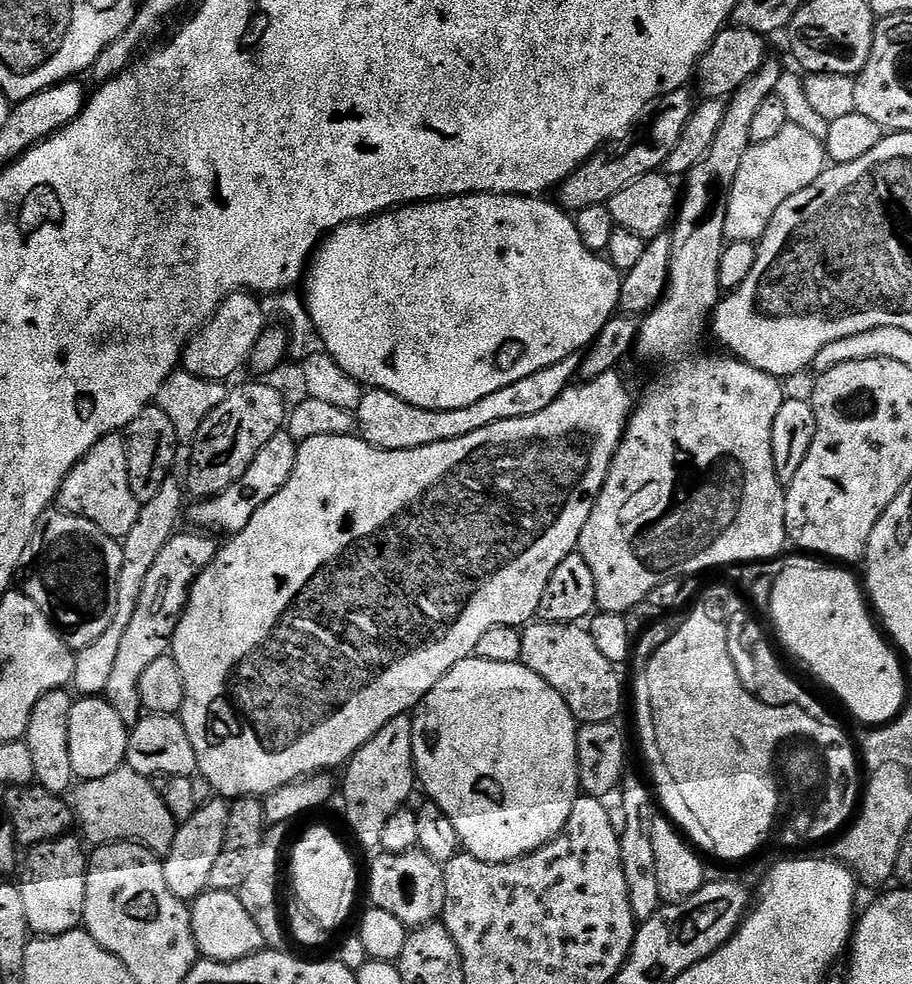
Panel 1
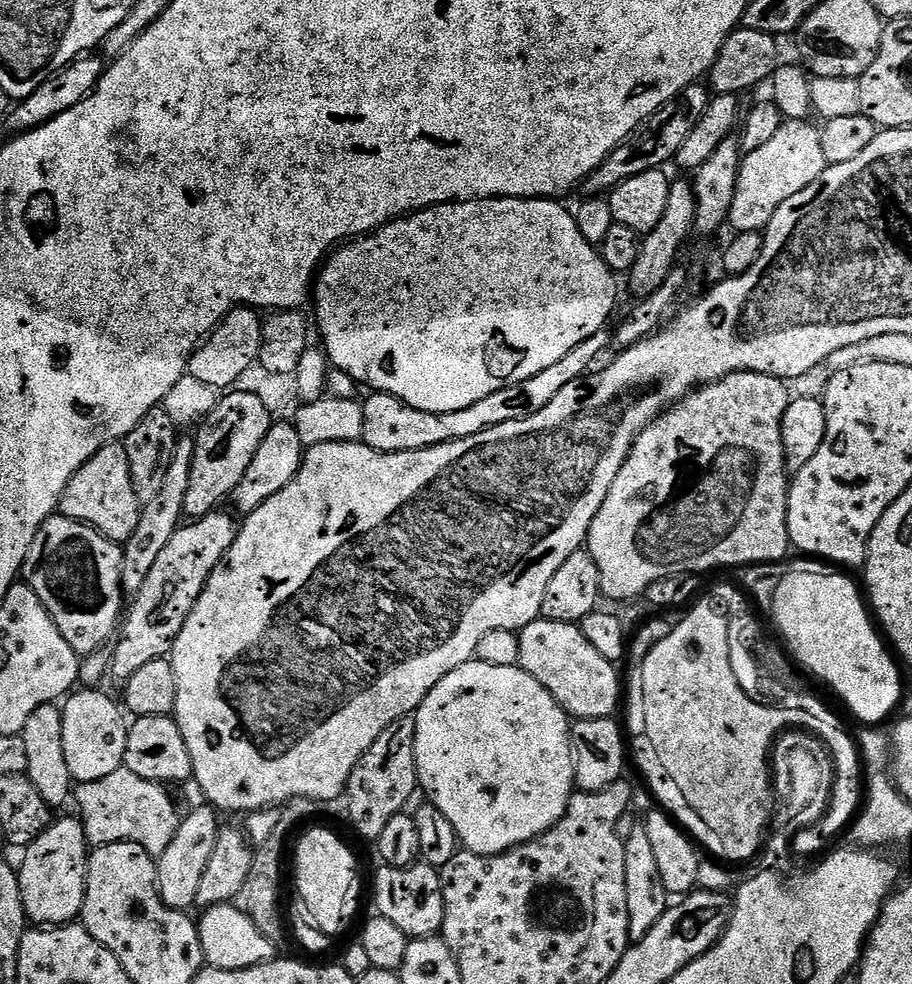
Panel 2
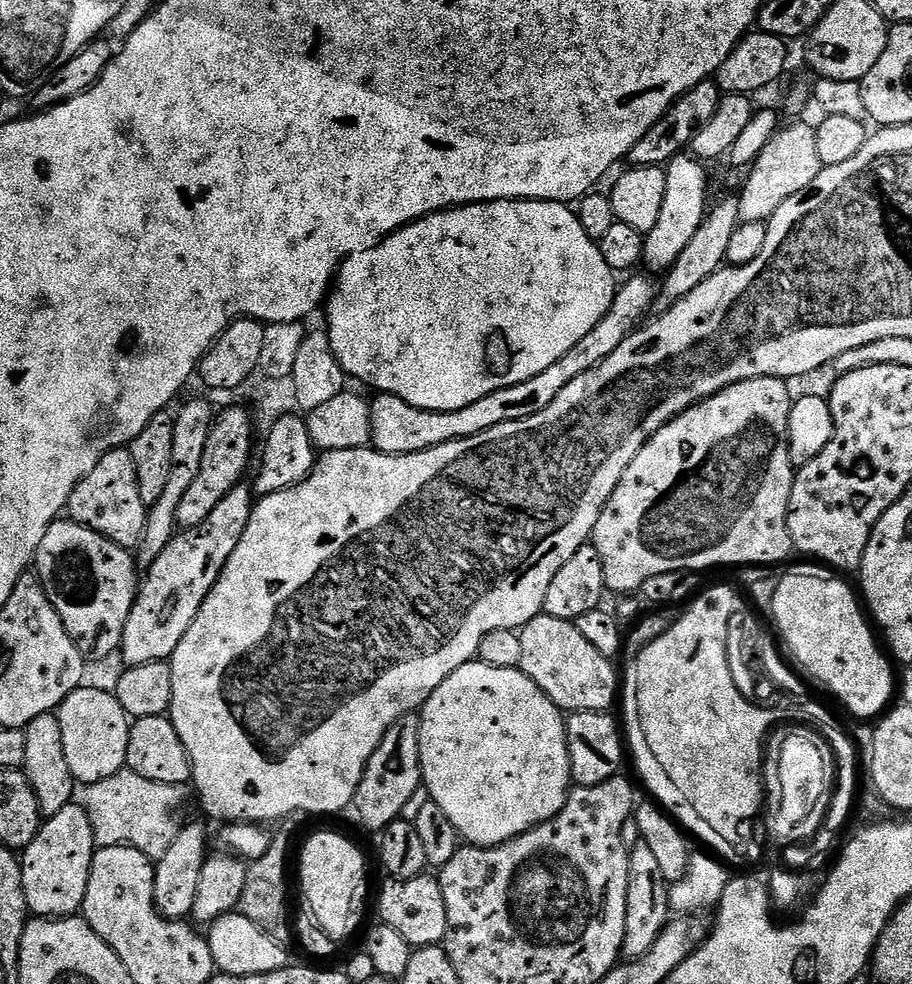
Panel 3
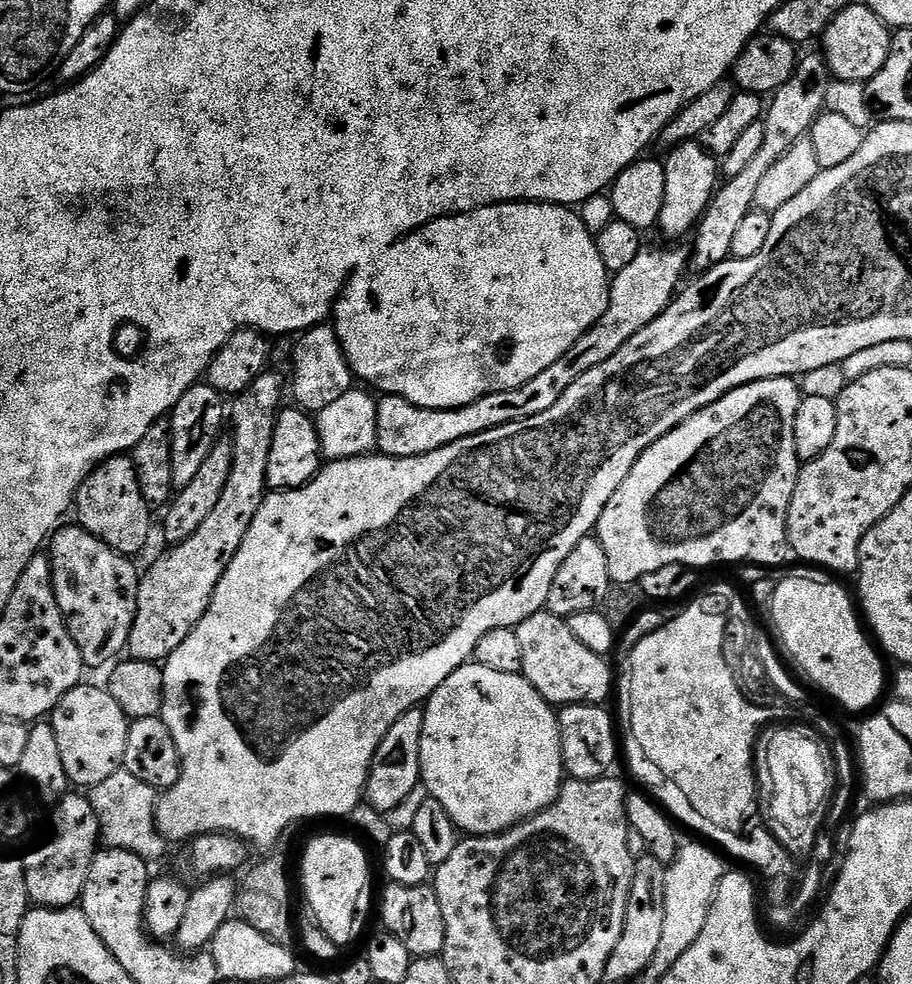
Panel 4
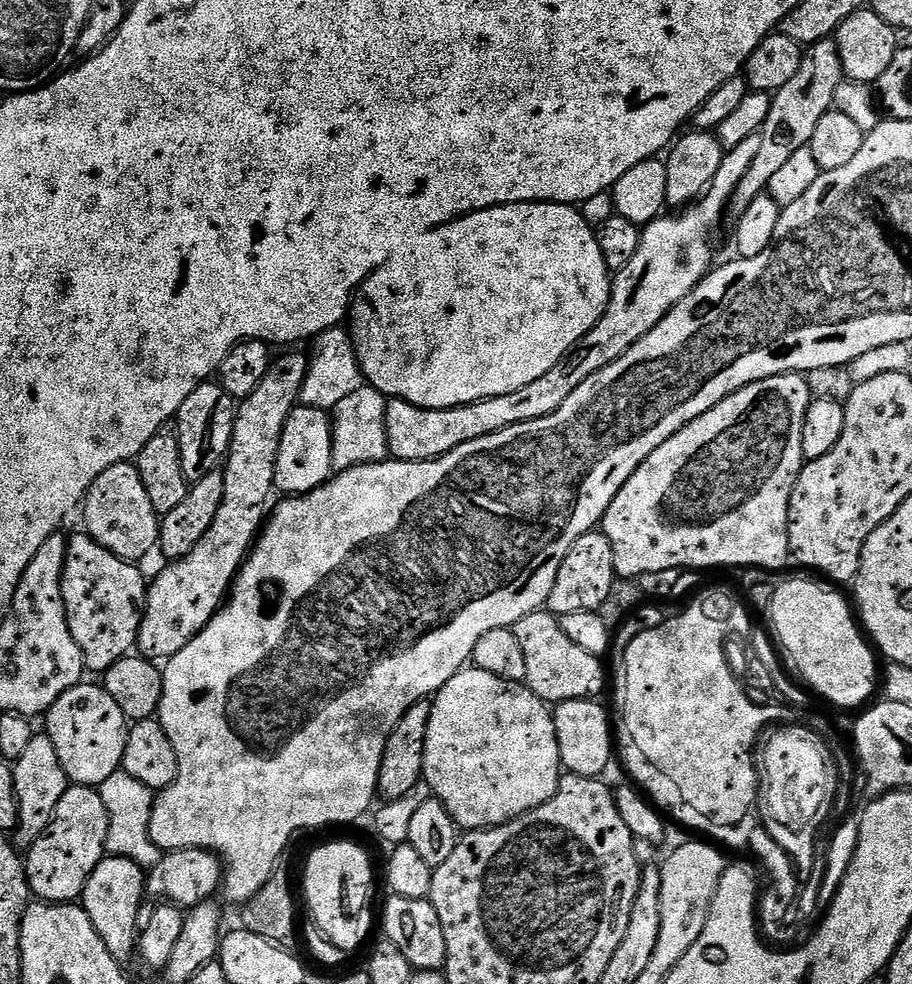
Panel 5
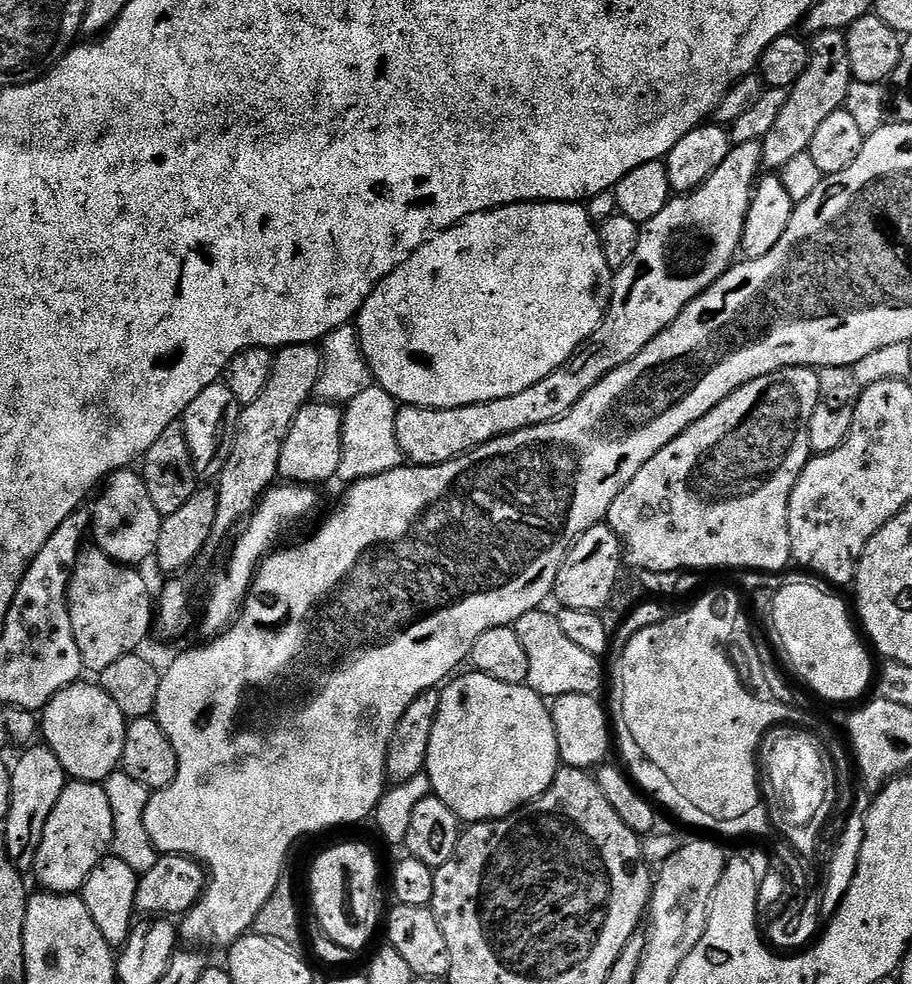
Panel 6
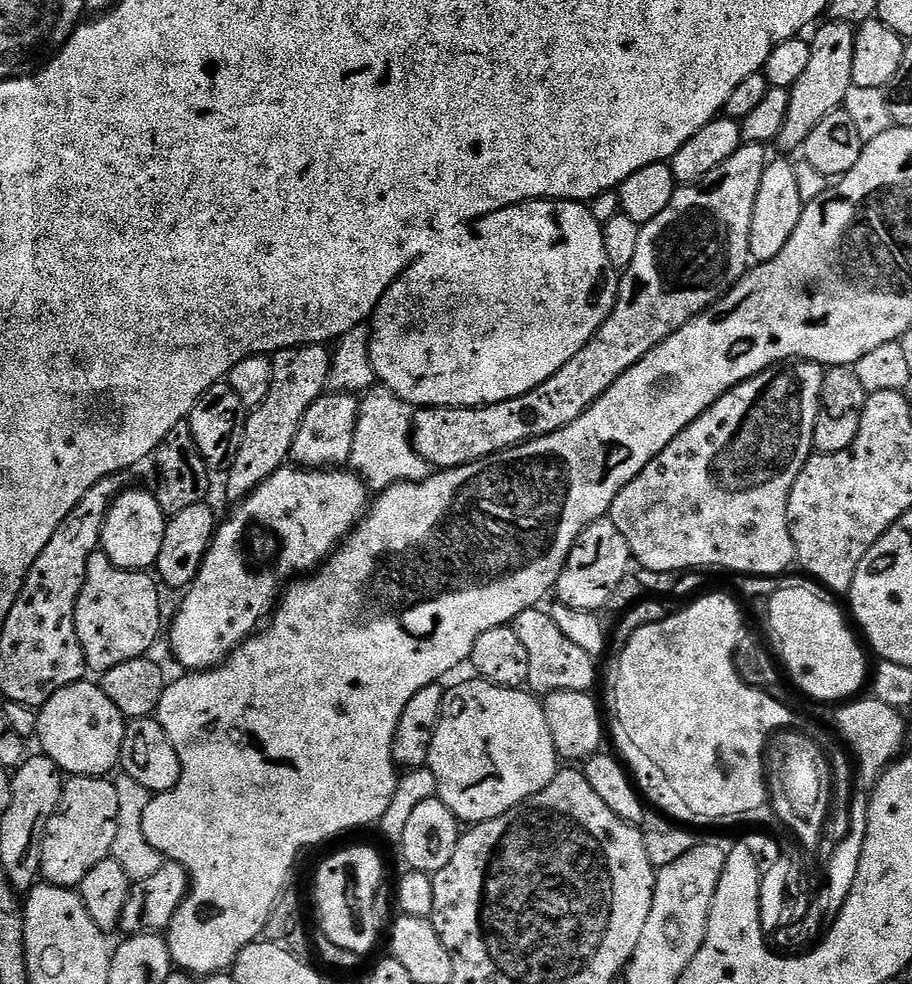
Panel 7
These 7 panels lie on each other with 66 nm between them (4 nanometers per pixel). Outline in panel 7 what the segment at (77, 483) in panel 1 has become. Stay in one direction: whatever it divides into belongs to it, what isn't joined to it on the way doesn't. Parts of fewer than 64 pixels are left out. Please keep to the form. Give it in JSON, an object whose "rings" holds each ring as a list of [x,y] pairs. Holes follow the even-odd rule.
{"rings":[[[128,488],[117,492],[102,522],[99,551],[105,552],[114,566],[131,572],[155,569],[158,550],[162,550],[162,538],[168,521],[162,506],[158,506],[155,491],[144,488]]]}

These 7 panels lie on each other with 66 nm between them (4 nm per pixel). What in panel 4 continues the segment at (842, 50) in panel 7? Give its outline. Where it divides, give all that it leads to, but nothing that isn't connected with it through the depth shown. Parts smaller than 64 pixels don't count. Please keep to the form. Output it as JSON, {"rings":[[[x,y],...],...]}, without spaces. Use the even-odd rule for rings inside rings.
{"rings":[[[801,55],[791,78],[777,92],[771,93],[770,103],[762,117],[764,126],[762,147],[743,170],[738,170],[738,174],[727,177],[726,182],[717,187],[704,216],[694,229],[696,241],[690,244],[690,268],[693,273],[708,272],[731,257],[734,233],[738,231],[740,223],[746,219],[746,214],[754,211],[758,185],[762,183],[762,178],[766,178],[770,166],[774,166],[774,162],[778,162],[778,158],[782,158],[782,154],[786,154],[790,146],[794,146],[811,133],[812,124],[817,116],[825,111],[826,90],[833,79],[832,71],[828,69],[828,63],[823,55]]]}

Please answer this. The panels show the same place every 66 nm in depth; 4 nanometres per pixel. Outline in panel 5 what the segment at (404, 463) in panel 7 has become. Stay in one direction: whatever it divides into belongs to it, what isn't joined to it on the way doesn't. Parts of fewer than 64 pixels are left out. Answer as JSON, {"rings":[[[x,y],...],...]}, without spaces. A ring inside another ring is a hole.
{"rings":[[[363,386],[334,408],[332,417],[332,467],[336,472],[345,472],[363,464],[380,464],[389,459],[386,438],[386,410],[388,400],[377,388]]]}

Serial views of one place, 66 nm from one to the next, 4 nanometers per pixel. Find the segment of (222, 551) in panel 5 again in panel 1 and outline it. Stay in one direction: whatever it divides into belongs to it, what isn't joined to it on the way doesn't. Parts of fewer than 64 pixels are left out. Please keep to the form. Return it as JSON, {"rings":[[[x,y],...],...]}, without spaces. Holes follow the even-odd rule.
{"rings":[[[196,530],[181,531],[172,536],[166,546],[162,546],[162,554],[150,566],[150,575],[142,586],[142,594],[138,598],[138,610],[134,610],[134,618],[130,626],[126,626],[126,634],[118,649],[118,658],[114,658],[114,671],[110,674],[110,682],[102,693],[103,699],[114,706],[118,718],[126,725],[133,725],[142,718],[138,682],[142,682],[142,674],[154,658],[165,655],[172,643],[172,636],[180,621],[180,615],[188,604],[188,590],[196,580],[196,575],[215,558],[218,544],[208,534]]]}

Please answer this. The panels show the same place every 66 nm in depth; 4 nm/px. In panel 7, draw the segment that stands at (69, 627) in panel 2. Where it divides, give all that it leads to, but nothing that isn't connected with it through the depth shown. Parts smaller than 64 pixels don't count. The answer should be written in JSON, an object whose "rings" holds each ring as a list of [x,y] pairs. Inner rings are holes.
{"rings":[[[99,550],[92,553],[86,566],[82,588],[76,599],[76,633],[82,645],[85,665],[96,674],[103,674],[122,662],[149,655],[160,632],[161,585],[155,575],[141,570],[131,572],[114,566]]]}

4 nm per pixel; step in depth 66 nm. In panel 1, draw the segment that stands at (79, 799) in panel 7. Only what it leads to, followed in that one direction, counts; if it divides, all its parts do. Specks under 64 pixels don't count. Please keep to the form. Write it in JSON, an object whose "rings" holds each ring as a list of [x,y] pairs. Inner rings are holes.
{"rings":[[[65,834],[27,849],[28,857],[24,860],[18,883],[28,931],[37,937],[66,934],[83,925],[89,853],[84,852],[85,845],[73,836]]]}

